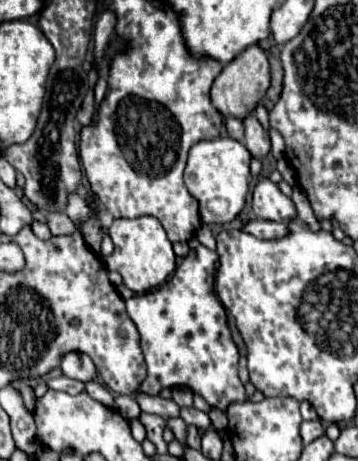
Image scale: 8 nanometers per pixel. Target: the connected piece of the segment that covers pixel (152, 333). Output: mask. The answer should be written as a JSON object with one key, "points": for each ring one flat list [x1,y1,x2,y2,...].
{"points":[[198,239,190,241,190,255,180,263,176,273,170,277,168,283,162,287,134,295,126,301,126,311,140,333,140,345,142,353,148,365,148,377,140,385,140,389,146,389,146,393,160,393,164,387,188,387,194,393,200,393,208,405,226,411,230,403,244,403,248,401,248,395,244,391,242,381,238,379,238,347,232,341,228,323,226,323,226,311,220,303,216,291,214,291,214,275,216,275,216,263,218,253,206,249]]}

